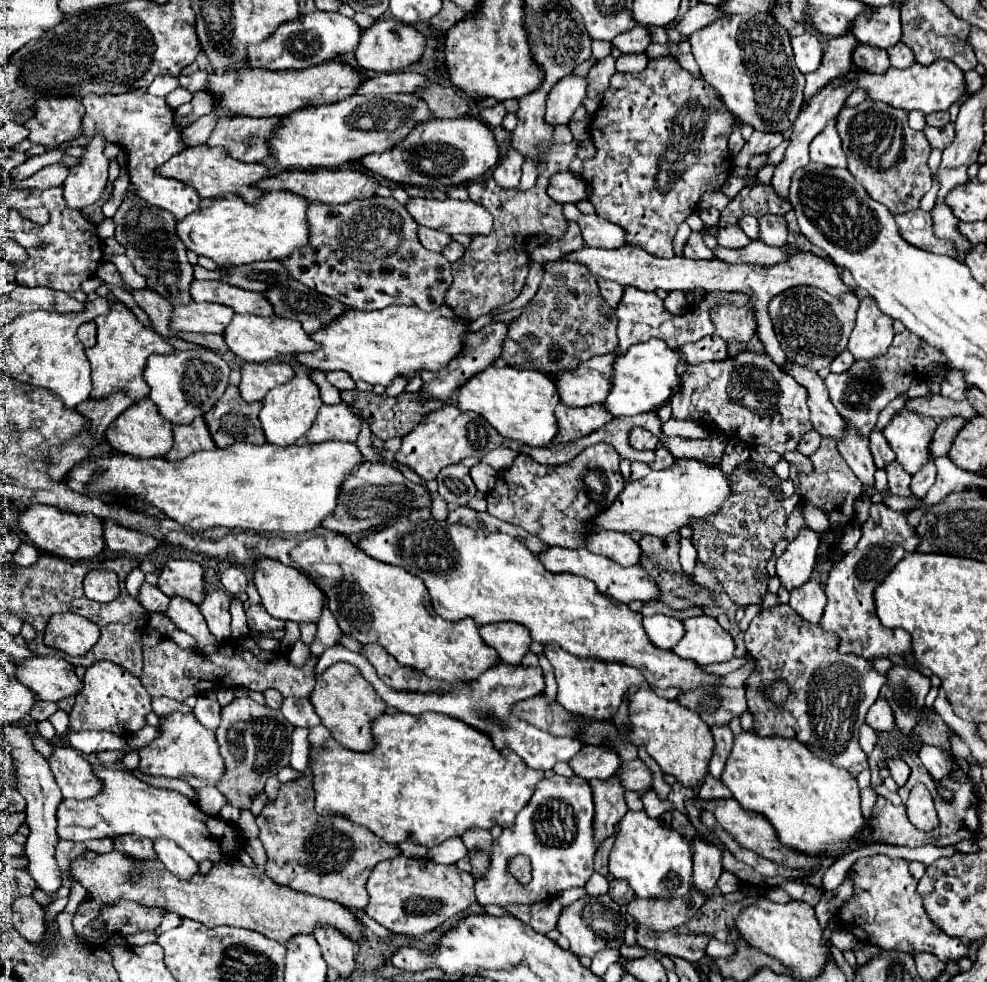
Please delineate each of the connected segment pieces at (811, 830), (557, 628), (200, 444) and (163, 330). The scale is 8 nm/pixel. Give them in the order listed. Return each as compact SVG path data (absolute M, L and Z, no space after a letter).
M743 730L733 740L733 748L725 762L721 782L731 790L733 798L741 804L741 808L761 812L769 818L769 822L779 834L781 844L805 852L809 856L817 856L821 852L845 854L847 842L863 828L857 780L847 770L841 770L817 758L813 752L807 750L805 744L797 742L795 738L757 736L757 732L753 730Z
M399 518L393 524L385 526L383 530L373 532L367 538L359 540L357 548L379 562L401 566L411 574L419 576L427 586L435 612L449 622L457 622L467 616L473 618L477 626L493 624L493 622L517 622L517 624L523 624L531 632L533 640L537 640L539 644L555 642L563 650L579 658L597 658L605 662L629 664L643 672L645 682L649 686L657 686L657 688L679 686L683 692L687 692L687 690L695 690L697 686L717 682L717 676L703 674L695 662L683 660L671 654L669 650L655 648L643 630L639 612L631 612L627 604L621 604L613 598L603 596L593 586L593 582L581 576L547 572L541 566L541 560L533 552L529 552L529 548L525 548L521 542L517 542L517 538L511 538L507 534L485 534L461 524L437 522L435 518L429 518L419 524L411 522L409 518Z
M195 418L191 424L173 426L173 448L165 454L167 460L181 460L199 450L215 450L213 438L203 418Z
M143 288L143 290L131 290L133 298L137 300L137 304L149 314L155 330L161 336L171 336L171 338L179 338L179 334L171 334L169 330L169 314L171 314L171 304L165 302L165 298L161 298L161 294L157 294L155 290Z

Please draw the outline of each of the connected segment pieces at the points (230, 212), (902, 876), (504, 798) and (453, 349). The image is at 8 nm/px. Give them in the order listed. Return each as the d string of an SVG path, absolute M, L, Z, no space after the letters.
M267 192L255 204L245 204L239 196L229 194L213 200L203 200L197 212L177 222L177 234L183 240L187 250L195 252L197 256L211 258L217 266L241 266L241 264L251 264L261 260L281 260L281 258L287 258L293 250L307 244L307 238L309 238L309 226L305 218L307 204L309 200L291 192Z
M883 854L859 858L849 870L847 876L853 880L853 896L839 908L837 916L841 920L853 920L861 930L863 938L869 944L875 944L883 950L903 950L909 954L929 952L935 954L941 962L959 960L967 956L967 946L959 938L951 938L941 932L927 916L921 896L917 894L917 880L907 868L907 860L889 858Z
M397 712L397 714L383 714L379 716L377 720L373 720L371 724L371 734L375 738L375 748L371 752L351 752L351 750L345 750L345 748L339 748L337 742L333 738L325 740L323 746L319 750L309 750L309 760L311 760L311 774L313 774L313 790L315 790L315 810L317 814L339 814L355 824L361 824L365 828L369 828L373 834L377 834L379 838L383 838L385 842L389 844L401 844L405 840L411 840L415 844L421 844L421 846L427 846L427 848L433 848L437 844L441 844L443 840L447 838L453 838L453 836L461 836L467 828L471 826L477 826L477 828L493 828L495 824L499 826L511 826L511 822L515 820L517 816L517 810L521 810L521 806L527 804L527 800L531 798L533 790L535 790L535 784L543 778L543 772L541 770L533 770L533 768L527 768L521 758L509 750L501 750L497 752L489 740L489 736L485 734L479 734L477 730L473 730L471 726L465 726L465 722L455 722L453 718L447 718L443 714L421 714L421 716L409 716L409 714L403 714L403 712Z
M445 304L437 310L423 312L417 306L387 306L383 310L345 310L337 322L331 322L323 330L317 330L317 334L311 334L311 338L321 344L321 350L313 350L313 354L297 354L295 360L311 370L321 372L333 372L343 370L353 380L363 380L369 384L383 384L389 386L395 376L405 376L411 380L421 370L439 370L447 366L449 360L453 360L461 352L461 336L467 334L467 322L461 322L455 318L453 310Z

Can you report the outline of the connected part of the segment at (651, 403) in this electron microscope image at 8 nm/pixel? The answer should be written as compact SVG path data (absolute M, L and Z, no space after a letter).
M651 338L649 342L633 344L627 352L617 354L613 362L613 386L605 398L605 408L613 418L619 416L635 416L649 410L659 410L679 388L679 378L675 374L675 366L683 362L685 356L681 352L671 350L665 342Z

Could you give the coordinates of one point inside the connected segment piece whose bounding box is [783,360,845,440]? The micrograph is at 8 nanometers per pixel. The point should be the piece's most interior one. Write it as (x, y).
(824, 417)

